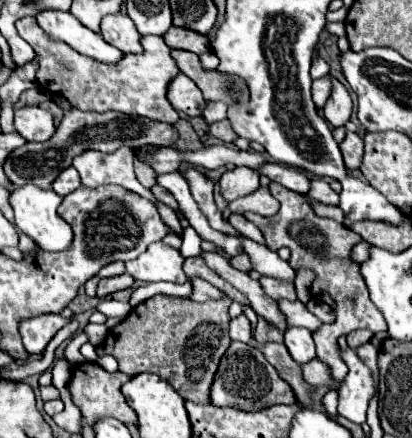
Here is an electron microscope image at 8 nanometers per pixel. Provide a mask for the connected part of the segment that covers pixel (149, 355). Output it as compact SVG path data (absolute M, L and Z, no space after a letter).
M154 295L152 299L136 305L128 317L112 327L104 339L102 345L96 347L98 357L112 355L118 361L118 369L126 375L138 375L138 373L156 373L162 379L166 379L186 401L194 403L210 403L208 391L210 391L210 379L214 379L214 371L218 367L218 359L224 355L226 347L232 343L228 335L228 307L232 299L224 297L220 301L206 301L206 303L194 303L186 297L172 297L172 295Z

